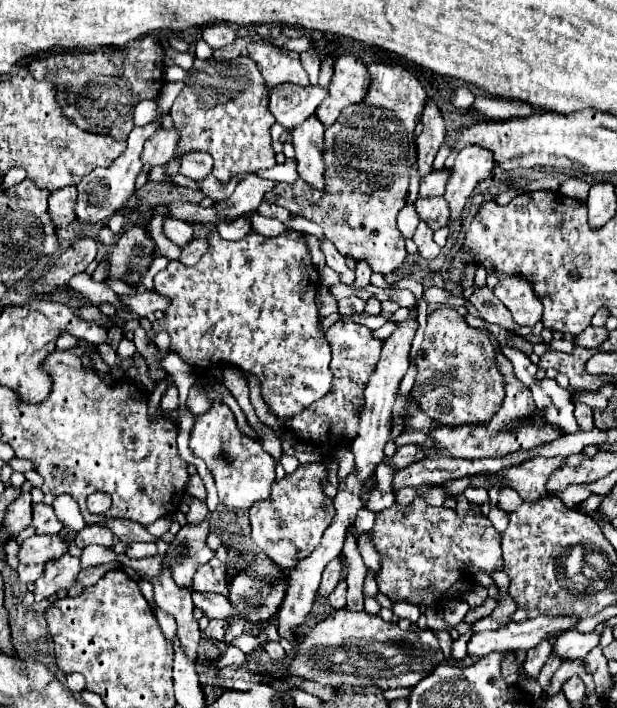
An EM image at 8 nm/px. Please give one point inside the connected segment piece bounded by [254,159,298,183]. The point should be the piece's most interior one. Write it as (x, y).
(286, 172)

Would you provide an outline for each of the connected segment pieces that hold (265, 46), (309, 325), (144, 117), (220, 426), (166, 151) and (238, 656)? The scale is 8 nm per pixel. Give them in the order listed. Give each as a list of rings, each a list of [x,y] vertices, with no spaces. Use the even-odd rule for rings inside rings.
[[[252,41],[248,45],[248,57],[254,59],[254,63],[258,65],[268,89],[274,89],[282,83],[308,85],[308,77],[304,75],[300,57],[294,51],[282,53],[268,41]]]
[[[254,229],[240,241],[226,241],[220,237],[218,231],[210,231],[208,233],[208,251],[202,255],[202,259],[192,265],[192,267],[184,267],[182,263],[176,263],[176,261],[170,261],[166,269],[162,269],[156,277],[154,277],[154,289],[168,297],[170,299],[170,305],[168,309],[164,311],[164,317],[160,321],[154,321],[152,323],[152,329],[158,333],[158,331],[166,331],[170,335],[170,353],[178,353],[182,357],[184,363],[188,363],[190,367],[196,369],[198,367],[222,367],[222,365],[234,365],[238,367],[240,371],[244,371],[246,375],[254,375],[258,381],[260,381],[261,396],[265,401],[268,410],[276,418],[281,419],[282,422],[285,419],[294,417],[296,413],[304,411],[310,403],[322,399],[328,389],[330,389],[330,383],[332,383],[332,371],[328,369],[330,365],[330,343],[324,335],[324,331],[320,329],[318,325],[318,317],[316,317],[316,291],[318,291],[318,271],[316,267],[312,265],[312,257],[310,257],[310,251],[308,251],[308,245],[306,245],[306,239],[298,233],[298,231],[284,231],[282,235],[276,235],[276,237],[266,237],[266,235],[260,235],[256,233]]]
[[[142,100],[133,111],[133,122],[135,126],[144,126],[153,121],[157,114],[158,100]]]
[[[214,401],[204,415],[194,417],[190,431],[190,449],[196,457],[204,459],[208,471],[216,481],[220,503],[228,509],[250,509],[252,503],[268,499],[270,487],[276,479],[276,461],[262,449],[260,441],[248,439],[238,431],[234,413],[226,403]]]
[[[160,127],[156,131],[156,135],[152,135],[146,143],[144,143],[144,153],[142,153],[142,163],[150,163],[152,167],[156,165],[166,165],[174,153],[176,153],[176,145],[178,145],[178,131],[172,129],[164,129]]]
[[[229,645],[226,652],[217,662],[217,668],[222,669],[229,664],[241,665],[247,660],[248,655],[235,646]]]

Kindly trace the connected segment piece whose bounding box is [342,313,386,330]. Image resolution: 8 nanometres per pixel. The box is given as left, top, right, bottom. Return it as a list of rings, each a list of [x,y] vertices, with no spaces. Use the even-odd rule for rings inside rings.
[[[355,313],[354,315],[343,315],[343,321],[352,321],[367,326],[371,330],[376,330],[386,323],[381,315],[367,315],[365,313]]]

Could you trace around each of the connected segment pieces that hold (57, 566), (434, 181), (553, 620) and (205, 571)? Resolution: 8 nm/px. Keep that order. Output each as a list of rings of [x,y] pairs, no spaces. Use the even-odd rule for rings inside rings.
[[[64,553],[60,559],[48,561],[42,577],[36,581],[36,591],[34,591],[36,601],[68,591],[70,585],[76,581],[78,573],[80,573],[80,559],[72,557],[70,553]]]
[[[442,169],[442,171],[434,171],[428,177],[424,177],[420,181],[418,197],[436,197],[436,195],[442,195],[444,193],[444,183],[448,181],[448,175],[450,175],[450,171]]]
[[[578,615],[536,617],[520,623],[510,621],[496,631],[476,633],[468,641],[468,655],[486,657],[492,651],[518,651],[518,649],[528,651],[550,637],[558,637],[560,633],[570,631],[578,621],[580,621]]]
[[[216,557],[210,559],[196,571],[192,589],[198,593],[226,593],[226,565]]]

